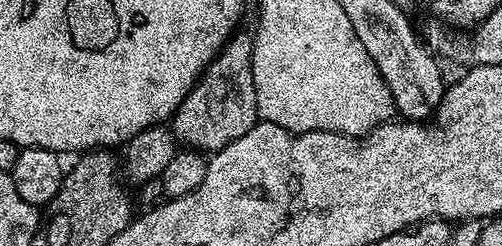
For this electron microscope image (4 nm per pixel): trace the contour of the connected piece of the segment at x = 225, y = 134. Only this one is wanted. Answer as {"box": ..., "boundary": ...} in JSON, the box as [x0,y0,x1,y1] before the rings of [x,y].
{"box":[172,33,259,153],"boundary":[[[235,33],[226,46],[219,51],[206,70],[198,77],[194,88],[173,113],[172,130],[174,138],[183,148],[213,153],[240,141],[248,129],[259,121],[256,105],[256,85],[252,77],[251,53],[254,41],[249,34]]]}

